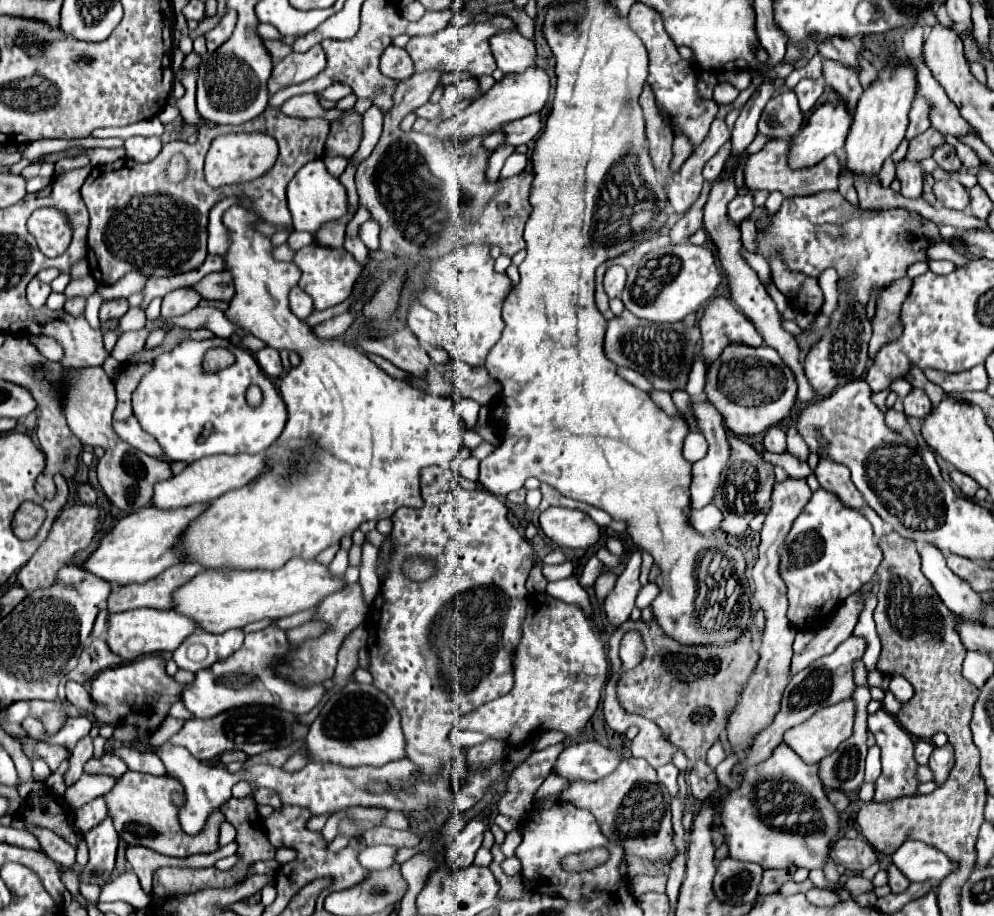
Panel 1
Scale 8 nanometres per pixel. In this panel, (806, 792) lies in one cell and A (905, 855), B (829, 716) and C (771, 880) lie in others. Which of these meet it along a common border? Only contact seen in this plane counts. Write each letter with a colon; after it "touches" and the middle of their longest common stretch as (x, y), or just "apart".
A: apart
B: touches (797, 755)
C: touches (781, 867)

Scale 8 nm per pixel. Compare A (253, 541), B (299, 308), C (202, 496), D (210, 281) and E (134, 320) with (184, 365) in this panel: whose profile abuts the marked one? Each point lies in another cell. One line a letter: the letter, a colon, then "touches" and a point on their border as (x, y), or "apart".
A: touches (286, 420)
B: apart
C: touches (226, 454)
D: apart
E: apart

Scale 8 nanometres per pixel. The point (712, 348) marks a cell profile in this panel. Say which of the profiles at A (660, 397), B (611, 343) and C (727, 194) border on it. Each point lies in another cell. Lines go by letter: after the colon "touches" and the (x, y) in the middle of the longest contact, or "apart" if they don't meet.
A: apart
B: touches (700, 331)
C: touches (748, 319)

